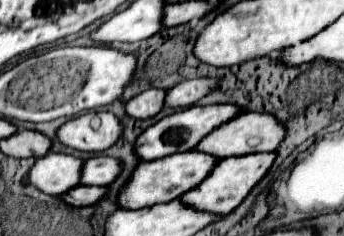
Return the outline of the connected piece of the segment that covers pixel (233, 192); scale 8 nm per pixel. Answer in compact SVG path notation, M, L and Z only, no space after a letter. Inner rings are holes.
M255 153L255 155L219 159L217 165L213 167L213 171L199 183L199 187L189 189L189 193L185 193L179 199L187 201L187 205L191 205L193 209L207 209L209 213L227 215L247 197L251 187L267 173L273 159L275 159L275 153Z

